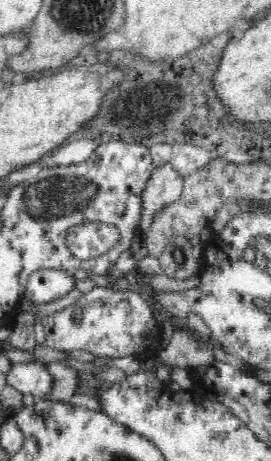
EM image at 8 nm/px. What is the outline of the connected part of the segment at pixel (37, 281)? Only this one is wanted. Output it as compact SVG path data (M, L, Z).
M40 269L30 275L25 300L48 303L61 298L74 288L74 277L69 271Z

